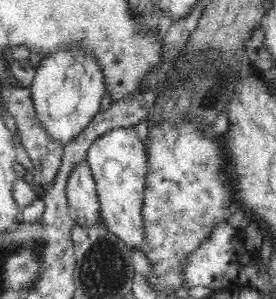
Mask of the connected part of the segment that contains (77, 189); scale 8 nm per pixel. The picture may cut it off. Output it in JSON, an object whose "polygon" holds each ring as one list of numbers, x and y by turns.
{"polygon":[[87,159,80,160,71,169,66,183,66,196,76,223,89,225,99,219,100,203,96,182]]}

